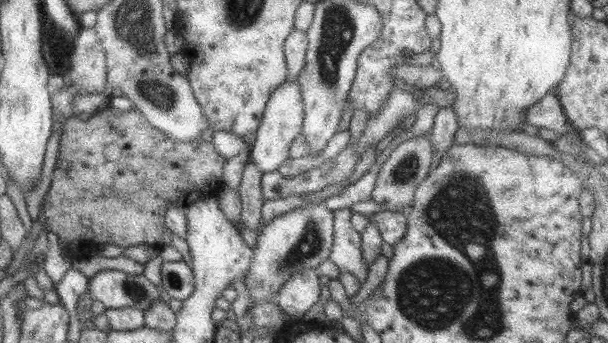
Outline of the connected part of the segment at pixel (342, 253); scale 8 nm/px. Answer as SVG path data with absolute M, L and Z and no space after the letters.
M348 208L332 210L333 212L333 235L332 245L328 258L335 263L339 273L351 273L359 284L365 282L367 277L367 264L363 262L361 255L360 233L353 229L349 217Z

